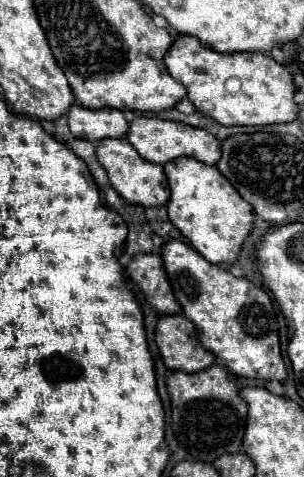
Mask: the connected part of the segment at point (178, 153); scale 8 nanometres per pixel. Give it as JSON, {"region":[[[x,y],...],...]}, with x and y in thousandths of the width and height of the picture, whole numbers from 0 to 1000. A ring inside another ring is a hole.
{"region":[[[451,245],[431,254],[431,266],[418,275],[418,296],[497,342],[543,346],[549,338],[569,338],[582,329],[635,329],[655,333],[681,346],[714,346],[727,333],[727,296],[648,266],[609,262],[609,258],[576,258],[576,254],[536,254],[516,245]]]}

